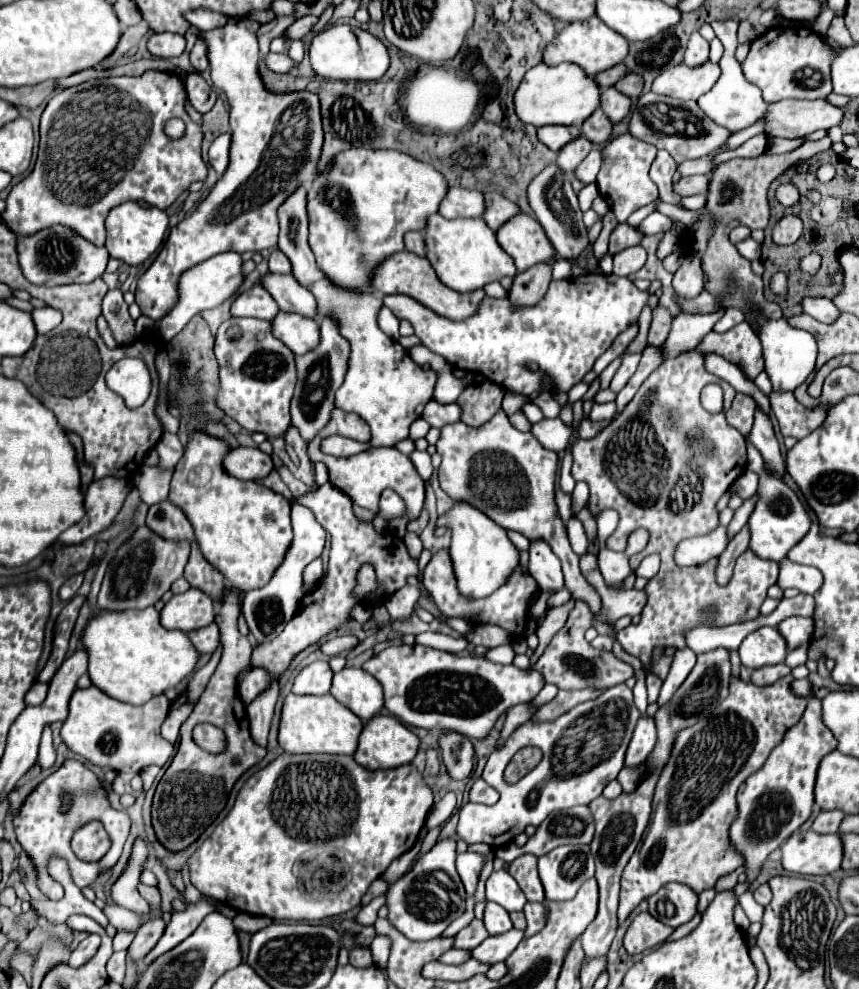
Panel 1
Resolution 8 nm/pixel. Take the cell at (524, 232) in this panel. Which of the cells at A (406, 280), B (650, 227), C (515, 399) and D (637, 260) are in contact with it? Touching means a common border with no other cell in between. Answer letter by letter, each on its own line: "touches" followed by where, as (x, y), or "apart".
A: apart
B: apart
C: apart
D: apart

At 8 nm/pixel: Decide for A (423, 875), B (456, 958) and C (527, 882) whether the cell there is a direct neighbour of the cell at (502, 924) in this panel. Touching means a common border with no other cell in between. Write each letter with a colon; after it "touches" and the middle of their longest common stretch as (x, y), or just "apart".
A: apart
B: apart
C: apart

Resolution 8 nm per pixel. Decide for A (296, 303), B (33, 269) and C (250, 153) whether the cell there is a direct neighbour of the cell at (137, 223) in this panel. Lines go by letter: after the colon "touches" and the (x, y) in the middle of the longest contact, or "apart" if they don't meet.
A: apart
B: touches (107, 251)
C: touches (164, 240)

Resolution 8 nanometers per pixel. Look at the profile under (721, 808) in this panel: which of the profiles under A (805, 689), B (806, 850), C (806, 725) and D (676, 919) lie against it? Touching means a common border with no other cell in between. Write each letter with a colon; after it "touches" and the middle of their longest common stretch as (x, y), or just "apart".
A: touches (795, 693)
B: apart
C: touches (752, 774)
D: touches (675, 882)

